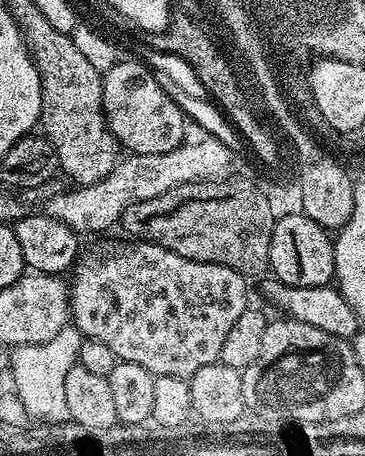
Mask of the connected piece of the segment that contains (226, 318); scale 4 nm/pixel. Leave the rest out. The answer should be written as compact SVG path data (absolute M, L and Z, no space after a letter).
M128 240L128 243L110 242L106 246L100 246L97 250L90 251L88 255L86 254L75 263L74 269L70 274L68 309L70 311L71 325L79 330L84 338L93 338L109 346L110 352L114 352L114 356L119 361L129 362L130 364L142 364L142 368L146 368L151 374L156 376L178 376L179 378L190 380L194 376L194 372L198 372L198 368L206 368L206 364L220 361L222 343L226 341L230 327L238 320L238 316L242 316L242 312L249 309L250 306L250 302L248 302L249 283L244 275L238 273L238 271L219 266L218 264L186 260L166 248L156 246L153 242L142 242L139 240Z

